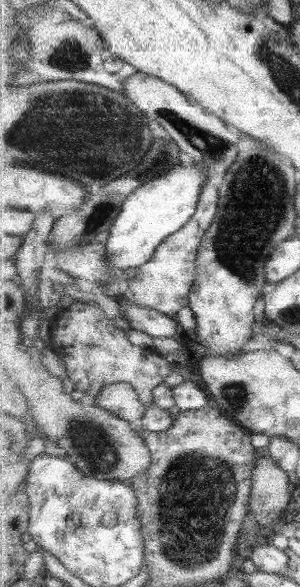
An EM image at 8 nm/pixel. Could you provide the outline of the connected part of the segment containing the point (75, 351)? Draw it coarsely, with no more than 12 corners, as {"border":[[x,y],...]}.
{"border":[[87,302],[59,312],[51,340],[73,390],[93,403],[132,384],[153,407],[170,358],[135,346]]}

